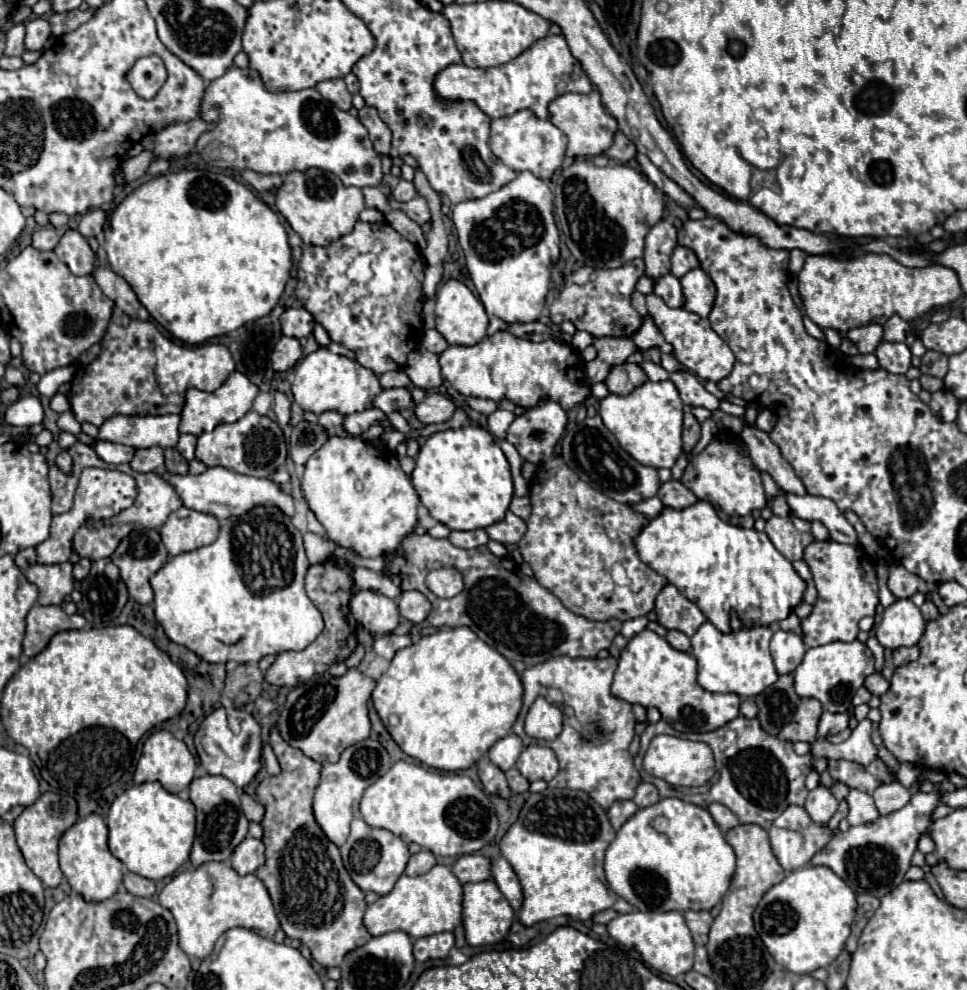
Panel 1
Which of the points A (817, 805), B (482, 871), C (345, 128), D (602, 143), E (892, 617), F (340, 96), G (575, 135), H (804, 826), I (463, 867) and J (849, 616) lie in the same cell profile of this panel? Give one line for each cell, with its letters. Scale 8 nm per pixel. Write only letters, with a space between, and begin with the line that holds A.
A
B I
C
D G
E
F
H
J

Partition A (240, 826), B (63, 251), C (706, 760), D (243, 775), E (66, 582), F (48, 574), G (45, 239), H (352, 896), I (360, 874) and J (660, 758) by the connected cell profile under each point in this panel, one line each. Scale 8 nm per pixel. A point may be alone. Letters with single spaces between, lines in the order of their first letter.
A
B
C J
D
E F
G
H
I

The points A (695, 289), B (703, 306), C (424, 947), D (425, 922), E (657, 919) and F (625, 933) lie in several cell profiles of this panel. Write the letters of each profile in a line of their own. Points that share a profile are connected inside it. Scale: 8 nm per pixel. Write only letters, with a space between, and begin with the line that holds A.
A B
C
D
E F

